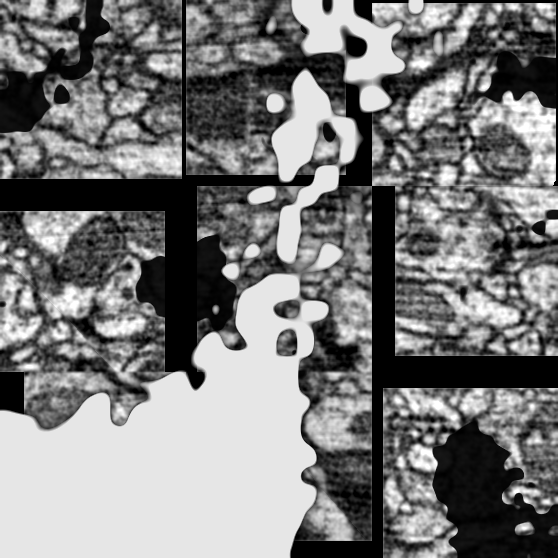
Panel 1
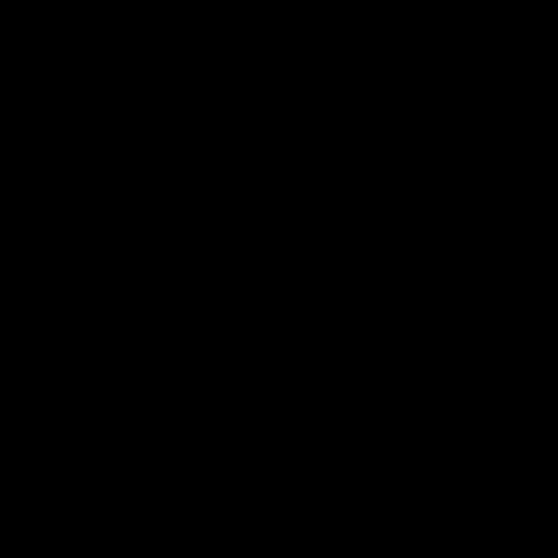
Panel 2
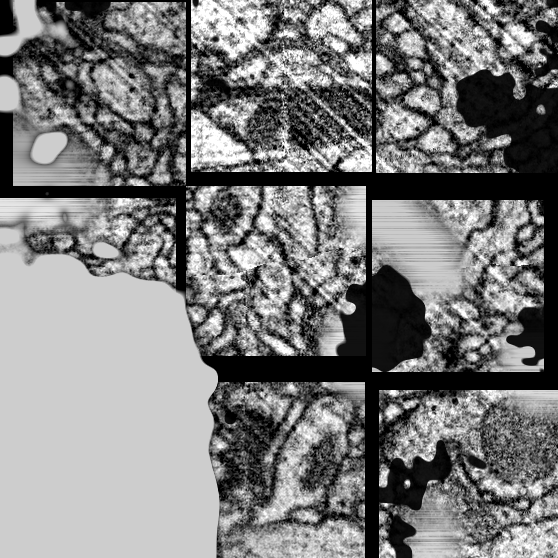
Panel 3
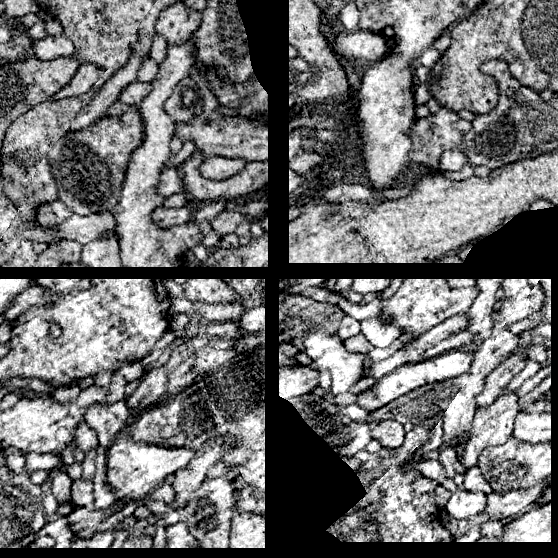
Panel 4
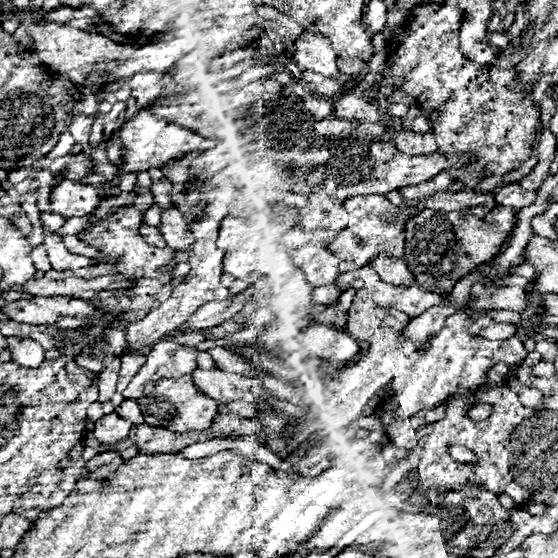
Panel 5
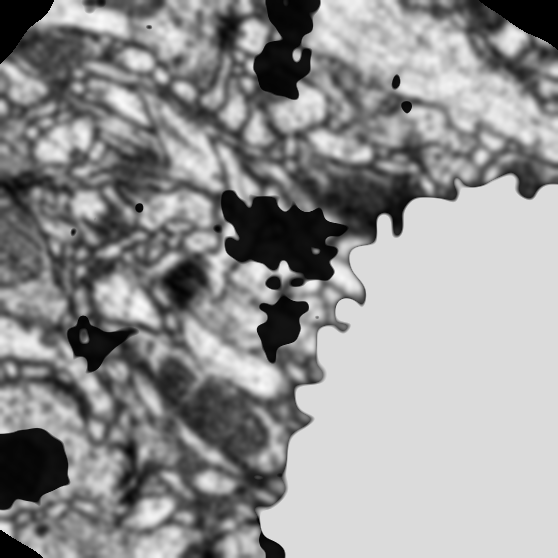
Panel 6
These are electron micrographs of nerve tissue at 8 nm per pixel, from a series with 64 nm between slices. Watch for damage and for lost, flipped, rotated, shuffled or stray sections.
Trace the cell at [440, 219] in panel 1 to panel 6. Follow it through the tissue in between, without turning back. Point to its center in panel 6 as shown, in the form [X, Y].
[155, 207]

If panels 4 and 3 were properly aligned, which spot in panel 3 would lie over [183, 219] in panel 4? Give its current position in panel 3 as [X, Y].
[469, 318]

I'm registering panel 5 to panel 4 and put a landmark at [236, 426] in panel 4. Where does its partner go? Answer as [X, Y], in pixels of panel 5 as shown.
[275, 161]

